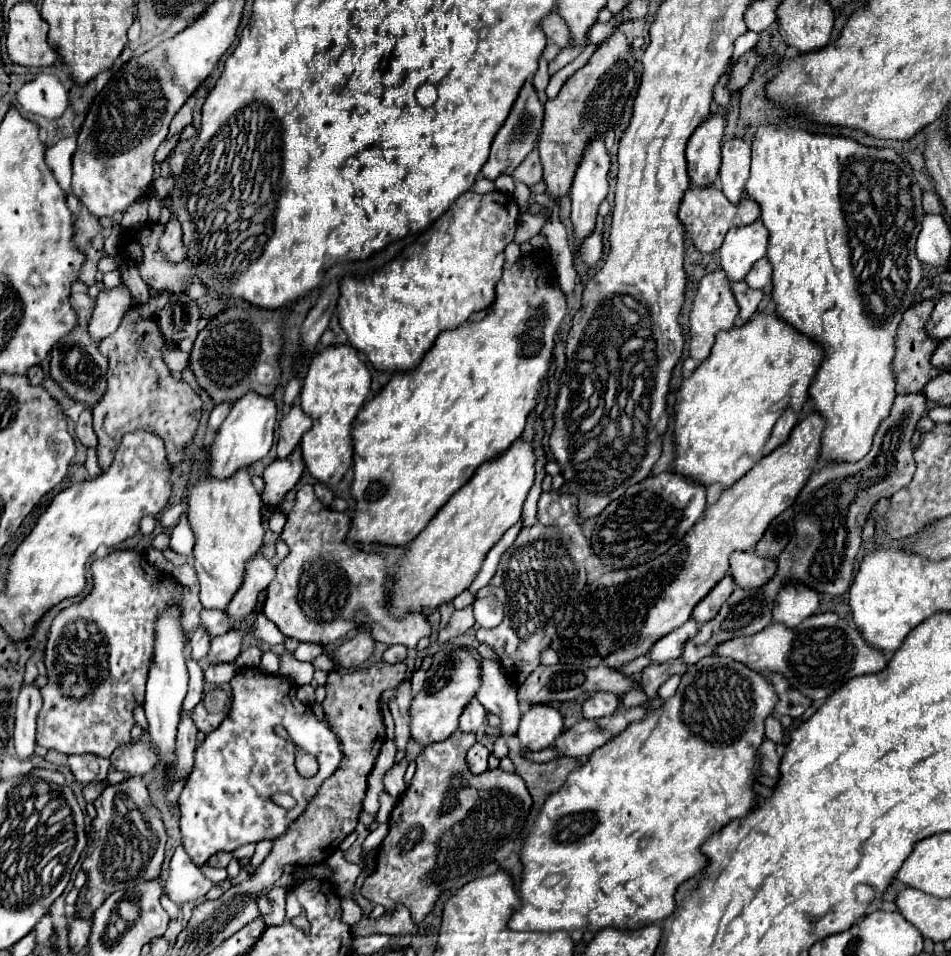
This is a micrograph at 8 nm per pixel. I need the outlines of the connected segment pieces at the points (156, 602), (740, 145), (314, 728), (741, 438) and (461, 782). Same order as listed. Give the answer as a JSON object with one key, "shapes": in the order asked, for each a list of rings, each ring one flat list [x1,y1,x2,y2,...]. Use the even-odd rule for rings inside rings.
{"shapes":[[[115,550,103,558,97,558,91,564,91,572,91,594,81,604,69,606,67,610,59,612,51,624,45,650,45,668,49,682,41,688,43,706,37,718,37,744,67,756,93,754,109,758,115,748,131,744,131,728,135,724,133,710,141,706,145,698,145,676,153,656,153,624,157,612,161,612,161,608,165,608,177,592,183,592,183,622,185,630,191,634,199,624,199,612,203,606,199,602,199,592,183,590,175,578,149,564,143,552]],[[733,138,725,142,721,150,723,150,723,164,719,172,721,190,729,202,737,204,743,198,745,182,749,178,751,146,741,138]],[[243,668,231,678,229,686,233,692,231,710,219,728,207,734,203,744,195,750,195,766,179,798,183,848,195,860,195,864,205,864,213,854,233,852,249,842,279,838,289,824,303,814,309,798,317,794,317,788,337,770,337,764,341,762,341,748,337,744,337,736,329,732,329,724,325,724,325,720,317,720,311,706,297,700,297,688,283,680,283,676,265,674,261,668],[295,746,317,756,319,772,315,776,299,776,295,768],[275,792,291,794,297,804,291,810,275,806,269,800]],[[757,314,751,322,747,322,741,328,731,328,731,330,723,330,717,334,715,346,711,348,711,354,707,356,707,360,703,360,693,374,683,380,677,398,681,402,675,402,675,460,673,460,673,472,681,474,689,480,695,480,697,484,709,486,709,484,721,484,725,490,731,488,741,476,745,476,761,458,765,458,767,454,771,454,775,448,779,448,781,444,787,442,793,426,797,424,797,418,803,410,803,404,807,402,807,392,809,392,809,384,813,382,813,376,817,372,817,366,823,360,823,350,819,344,813,344,813,340,807,340,807,336,803,336,801,332,797,332,793,326,781,322,775,314]],[[458,728,453,736,445,742,435,742,423,748,417,756,417,770,411,786,399,798,391,818,389,818,389,834,379,848,379,868,371,876,367,876,361,888,361,894,371,900,371,904,383,904,387,910,393,910,397,902,403,902,413,922,423,922,423,918,431,912,435,900,443,890,457,890,465,886,469,880,481,876,495,860,499,850,511,850,513,840,521,834,525,818,531,808,531,796,527,792,525,782,517,774,509,774,503,770,487,770,481,776,473,776,467,768,465,754,475,744,473,732,463,732],[485,800,485,810,475,810]]]}

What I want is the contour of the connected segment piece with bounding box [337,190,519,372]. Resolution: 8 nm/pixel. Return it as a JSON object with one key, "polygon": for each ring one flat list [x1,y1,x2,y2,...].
{"polygon":[[493,190,483,196,475,192,465,192,425,234,417,238,417,242,407,246,395,260,377,270,373,278,345,278,341,282,337,314,341,328,349,338,349,344,355,346,359,352,365,352,369,362,377,370,415,370,443,330,453,330,461,326,465,320,469,320,473,312,487,310,495,302,495,284,503,274,505,262,503,250,509,242,513,242,517,218,519,208,505,192,499,194,497,190]]}

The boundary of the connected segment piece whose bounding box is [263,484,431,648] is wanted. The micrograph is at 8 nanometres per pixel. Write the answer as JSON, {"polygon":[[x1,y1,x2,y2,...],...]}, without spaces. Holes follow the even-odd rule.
{"polygon":[[305,484,297,492,293,510,287,514,287,524,281,532,281,538,289,546,289,556,279,564,275,580,267,588,267,600,263,604,263,614,275,622,283,636,297,638,299,642,315,642,321,646,333,644,343,638,349,630,369,626,371,636,383,644,403,644,415,648,417,642,431,634,431,624,423,614,407,616,405,620,393,620,387,610,387,588,389,580,385,574,385,560,375,552,363,552,359,548,345,544,345,534,349,530,351,518,345,512,333,512,323,506,315,494,313,486],[303,604,311,604,313,612,305,612]]}

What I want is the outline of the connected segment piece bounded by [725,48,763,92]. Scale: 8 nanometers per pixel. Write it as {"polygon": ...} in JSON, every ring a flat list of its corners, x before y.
{"polygon":[[753,48,753,50,749,50,747,54,743,54,739,60,737,60,737,64,733,66,733,72,731,72,731,78,729,78,729,82,725,84,725,88,729,90,729,92,735,92,735,90,739,90,739,88,743,88,751,78,753,78,753,74,757,72,757,68,763,64,763,56]]}

